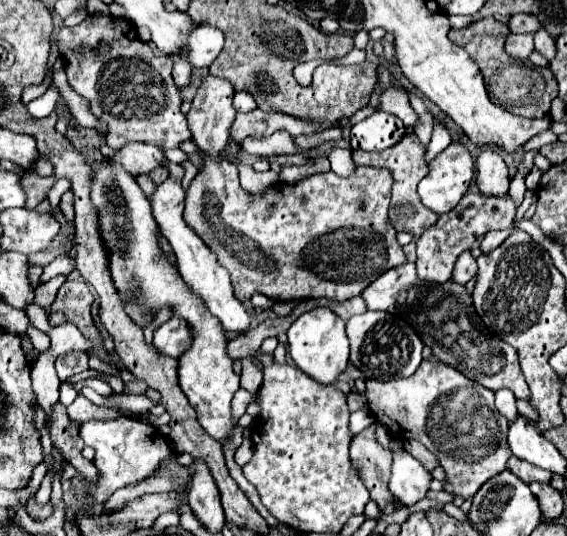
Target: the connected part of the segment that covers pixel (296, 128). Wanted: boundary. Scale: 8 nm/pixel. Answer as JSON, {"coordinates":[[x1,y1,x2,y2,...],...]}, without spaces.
{"coordinates":[[256,109,252,113,238,113,236,121,230,129,230,137,236,143,242,143,244,137,264,137,272,135,276,131,288,131,290,135,310,135,310,133,320,133,326,127,318,127,314,123,306,123,304,119,294,119,290,115,282,113,266,113,262,109]]}

